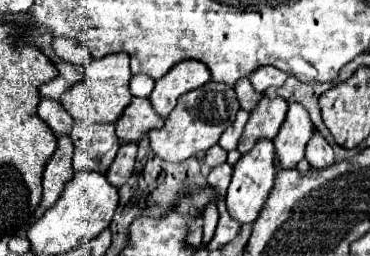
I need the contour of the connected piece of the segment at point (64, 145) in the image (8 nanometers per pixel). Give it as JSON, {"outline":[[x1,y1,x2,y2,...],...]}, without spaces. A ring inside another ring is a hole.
{"outline":[[56,135,58,139,58,149,52,155,52,159,48,161,46,169,44,169,44,197,42,203,36,211,36,219,42,217,42,213,52,207,52,203,60,197,64,185,74,177,74,169,72,169,72,141,68,135]]}

